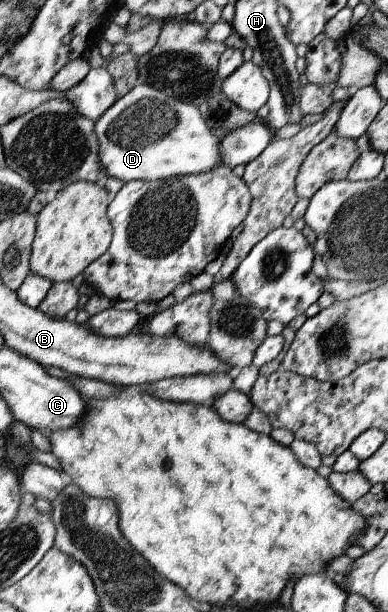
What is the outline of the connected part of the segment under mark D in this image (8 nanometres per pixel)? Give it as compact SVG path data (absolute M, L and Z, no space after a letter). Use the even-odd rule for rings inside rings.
M137 82L133 89L117 99L113 105L95 122L95 133L99 146L100 165L108 177L117 177L121 181L153 181L182 175L212 172L221 166L220 139L211 133L196 105L183 103L169 97L164 91L145 82Z

